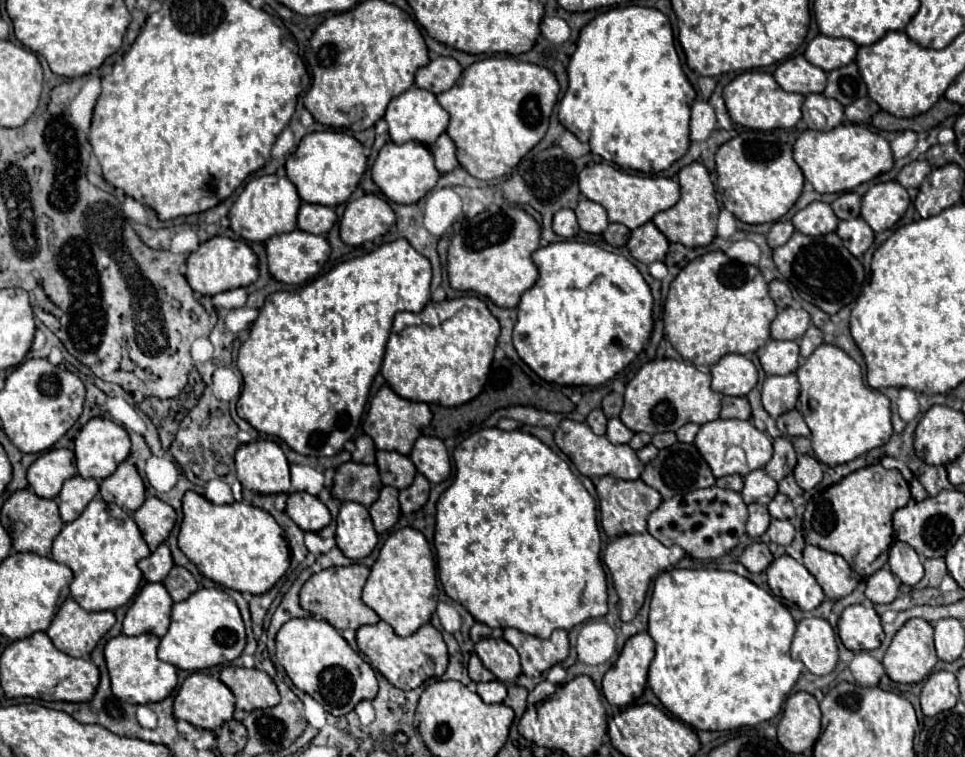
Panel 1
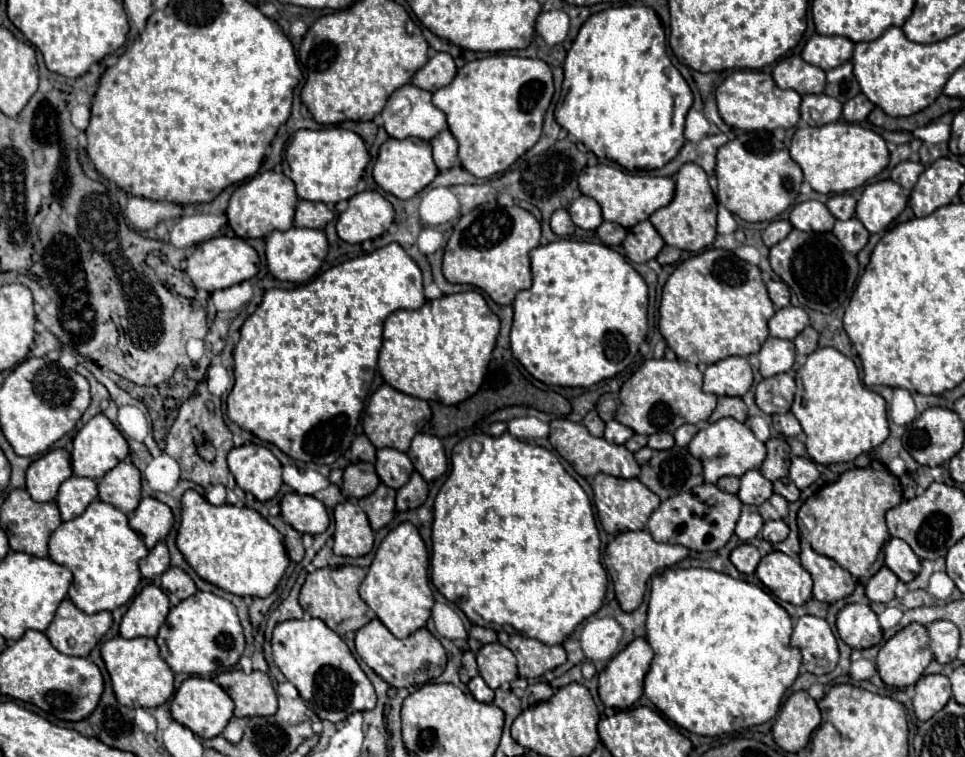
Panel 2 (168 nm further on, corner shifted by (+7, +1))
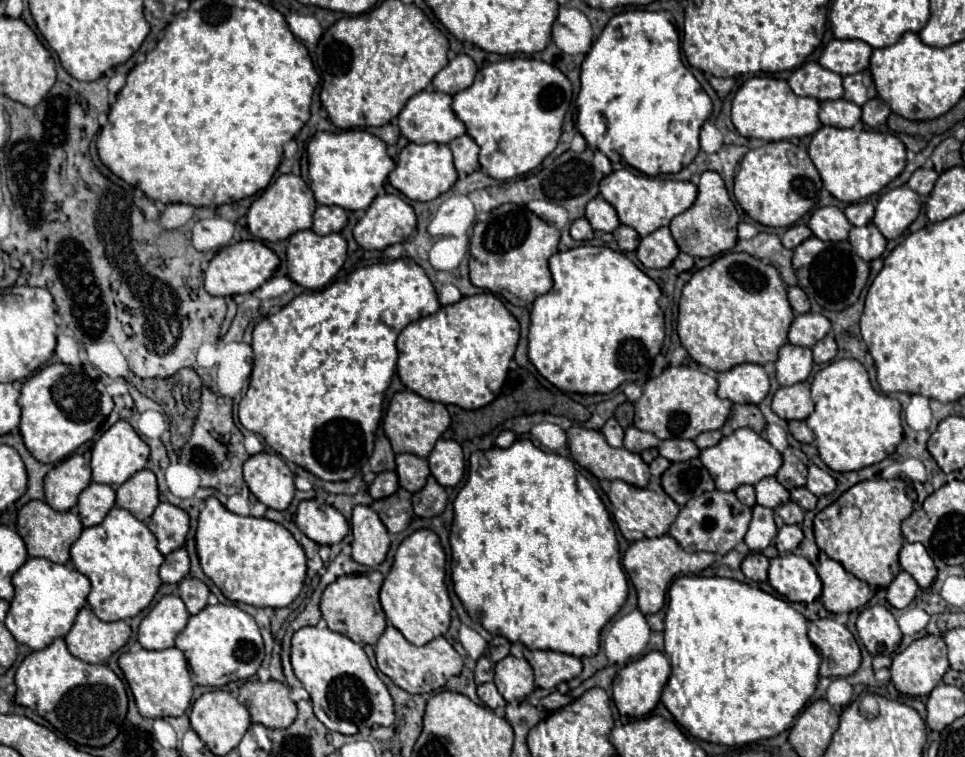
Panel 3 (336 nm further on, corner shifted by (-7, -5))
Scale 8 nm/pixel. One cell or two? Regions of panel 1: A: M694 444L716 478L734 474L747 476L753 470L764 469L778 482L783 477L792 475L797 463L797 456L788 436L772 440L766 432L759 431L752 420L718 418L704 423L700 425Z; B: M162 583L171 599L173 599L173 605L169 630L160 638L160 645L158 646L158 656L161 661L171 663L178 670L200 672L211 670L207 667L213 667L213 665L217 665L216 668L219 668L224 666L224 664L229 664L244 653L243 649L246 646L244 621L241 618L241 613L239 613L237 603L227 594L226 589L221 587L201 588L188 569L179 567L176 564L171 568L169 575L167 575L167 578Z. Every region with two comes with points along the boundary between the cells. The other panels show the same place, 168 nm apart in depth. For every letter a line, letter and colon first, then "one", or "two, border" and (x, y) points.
A: two, border (772, 440), (773, 451), (764, 468)
B: two, border (200, 587), (187, 598), (173, 602)

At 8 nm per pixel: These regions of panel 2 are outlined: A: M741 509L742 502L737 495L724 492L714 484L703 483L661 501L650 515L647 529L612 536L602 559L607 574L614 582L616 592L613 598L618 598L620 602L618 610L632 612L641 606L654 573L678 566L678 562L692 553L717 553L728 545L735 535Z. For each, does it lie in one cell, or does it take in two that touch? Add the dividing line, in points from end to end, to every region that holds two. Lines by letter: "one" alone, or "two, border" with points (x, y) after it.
A: two, border (647, 529), (657, 541), (685, 545), (692, 552)

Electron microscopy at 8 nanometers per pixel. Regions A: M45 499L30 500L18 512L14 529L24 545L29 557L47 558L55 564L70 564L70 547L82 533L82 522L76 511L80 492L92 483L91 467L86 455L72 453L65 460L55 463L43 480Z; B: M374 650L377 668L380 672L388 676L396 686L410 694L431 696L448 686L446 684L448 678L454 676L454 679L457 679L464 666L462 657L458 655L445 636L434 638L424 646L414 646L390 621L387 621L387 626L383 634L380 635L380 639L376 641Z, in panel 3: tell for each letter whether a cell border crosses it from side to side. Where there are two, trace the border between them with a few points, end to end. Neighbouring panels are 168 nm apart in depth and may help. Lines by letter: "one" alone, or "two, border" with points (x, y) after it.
A: two, border (45, 499), (51, 507), (58, 511), (75, 509)
B: one

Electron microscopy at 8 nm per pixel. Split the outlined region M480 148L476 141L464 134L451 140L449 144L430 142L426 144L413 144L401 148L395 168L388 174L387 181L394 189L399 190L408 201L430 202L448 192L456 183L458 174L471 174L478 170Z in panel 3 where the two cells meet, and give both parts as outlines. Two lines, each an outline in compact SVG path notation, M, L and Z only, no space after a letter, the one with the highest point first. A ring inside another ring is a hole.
M464 134L454 138L447 145L453 154L453 164L458 174L471 174L480 168L478 162L480 148L471 136Z
M430 142L413 144L401 148L395 168L388 174L387 181L394 189L399 190L408 201L430 202L448 192L456 183L458 173L453 164L453 154L446 144Z

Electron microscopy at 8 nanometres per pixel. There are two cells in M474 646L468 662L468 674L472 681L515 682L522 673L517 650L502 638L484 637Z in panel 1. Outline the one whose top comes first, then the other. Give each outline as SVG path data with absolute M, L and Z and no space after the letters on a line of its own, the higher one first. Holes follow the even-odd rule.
M484 637L474 646L474 653L479 656L480 663L495 675L496 680L515 682L522 673L517 650L502 638Z
M474 652L468 662L468 674L471 680L476 683L496 680L495 675L492 675L491 671L486 669L483 663L480 663L479 656Z

